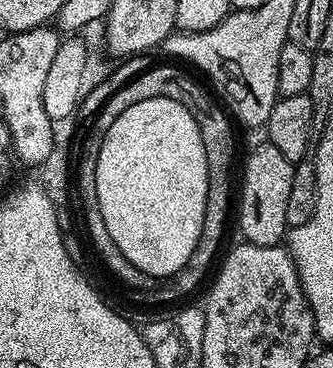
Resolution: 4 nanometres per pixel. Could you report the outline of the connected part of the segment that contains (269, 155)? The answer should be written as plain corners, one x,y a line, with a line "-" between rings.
272,145
258,146
246,158
246,167
242,170
242,203
237,203
238,226
242,229
241,237
257,246
277,246
287,237
288,227
288,191
292,188
292,176
295,163
289,162
279,150

